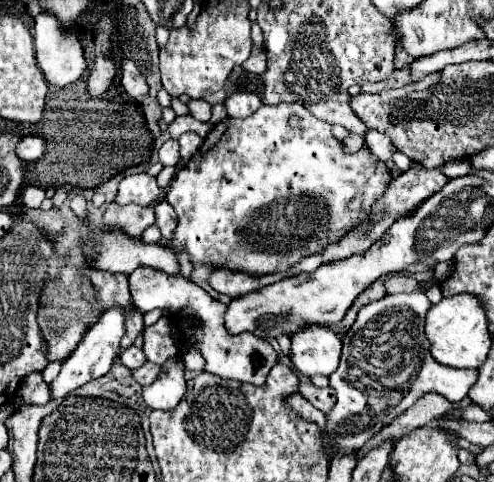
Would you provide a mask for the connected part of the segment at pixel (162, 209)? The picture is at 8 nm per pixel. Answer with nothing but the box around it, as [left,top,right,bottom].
[154,201,178,241]

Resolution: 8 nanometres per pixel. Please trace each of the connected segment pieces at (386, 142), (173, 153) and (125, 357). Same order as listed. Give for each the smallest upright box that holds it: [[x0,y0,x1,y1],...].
[[366,129,396,163],[158,141,180,165],[120,347,146,369]]

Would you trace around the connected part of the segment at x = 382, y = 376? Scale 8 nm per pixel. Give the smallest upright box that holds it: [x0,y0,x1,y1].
[322,291,478,461]

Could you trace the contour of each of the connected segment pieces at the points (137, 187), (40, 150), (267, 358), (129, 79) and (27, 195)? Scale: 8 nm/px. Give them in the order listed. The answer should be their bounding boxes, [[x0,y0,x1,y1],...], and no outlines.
[[116,173,160,205],[16,137,46,161],[129,267,278,385],[122,61,150,101],[20,185,46,207]]

